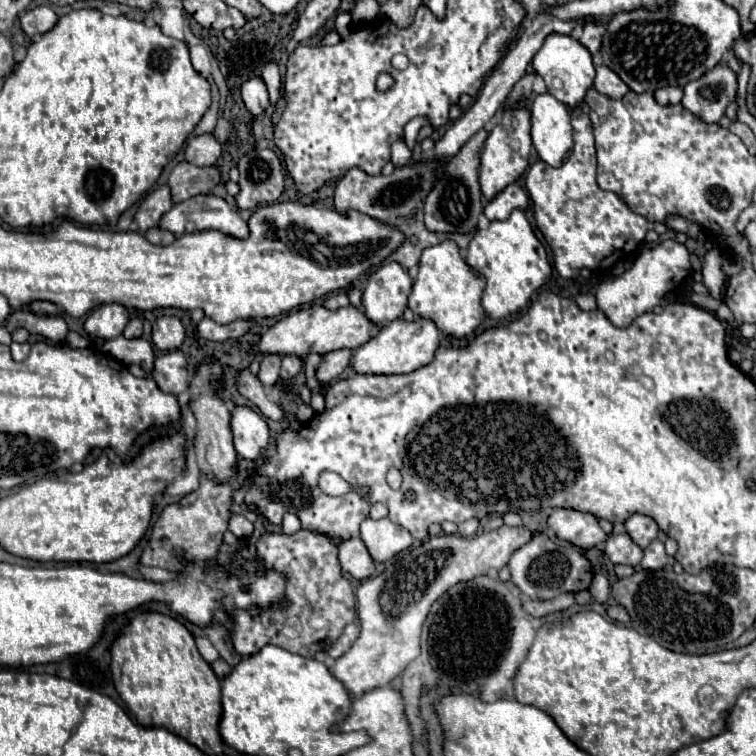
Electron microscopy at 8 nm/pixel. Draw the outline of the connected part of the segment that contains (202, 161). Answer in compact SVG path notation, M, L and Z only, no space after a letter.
M213 134L191 138L185 146L185 160L195 166L213 166L221 156L221 144Z

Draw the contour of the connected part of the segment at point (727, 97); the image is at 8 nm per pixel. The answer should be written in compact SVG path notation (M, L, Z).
M719 62L713 70L705 72L699 80L689 82L683 88L685 96L681 104L699 116L705 122L719 122L727 106L735 100L737 94L737 74L725 64Z

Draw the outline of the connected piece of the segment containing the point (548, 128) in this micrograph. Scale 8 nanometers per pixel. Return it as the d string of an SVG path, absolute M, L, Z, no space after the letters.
M539 94L531 102L531 138L539 158L549 166L561 166L573 148L569 110L551 94Z

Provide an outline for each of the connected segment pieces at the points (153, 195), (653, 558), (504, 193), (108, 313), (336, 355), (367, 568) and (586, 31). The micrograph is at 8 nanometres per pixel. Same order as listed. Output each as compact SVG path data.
M161 186L157 190L147 192L137 208L137 214L135 214L135 222L139 226L139 232L143 234L149 228L157 226L159 220L163 218L163 214L171 206L173 206L173 202L171 202L171 194L169 194L169 186Z
M653 540L647 548L645 548L645 556L641 560L641 568L643 570L661 570L667 564L667 554L663 548L663 542Z
M509 184L495 198L485 202L483 212L485 212L485 216L489 220L505 220L511 214L511 210L515 210L515 208L525 210L527 208L527 200L529 198L523 192L523 188L519 188L517 184Z
M111 302L95 308L85 320L85 330L101 340L117 338L129 322L129 310L123 304Z
M335 350L335 352L323 354L323 360L315 370L315 378L321 378L321 380L325 378L325 384L329 384L345 370L345 366L349 364L349 358L351 358L349 350Z
M349 538L339 546L339 564L357 580L371 578L377 568L361 538Z
M591 20L591 22L587 22L587 24L583 26L583 32L581 32L579 42L581 42L589 52L597 52L599 46L601 46L601 36L603 36L603 32L605 32L605 26L603 26L601 22Z

